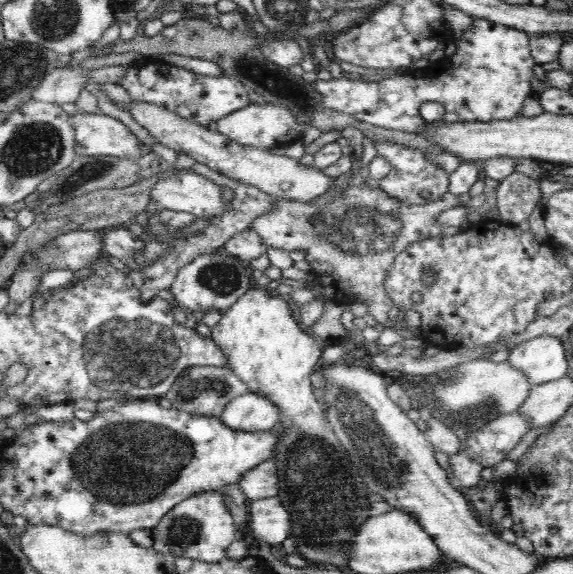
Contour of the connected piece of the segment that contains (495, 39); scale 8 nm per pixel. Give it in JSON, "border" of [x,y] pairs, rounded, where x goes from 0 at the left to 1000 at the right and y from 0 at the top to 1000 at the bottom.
{"border":[[[850,33],[827,35],[827,40],[812,52],[808,64],[794,71],[796,91],[785,99],[750,111],[745,118],[717,118],[710,125],[691,129],[661,143],[632,141],[628,134],[606,131],[595,138],[572,141],[548,136],[548,153],[562,169],[560,183],[572,192],[602,195],[635,214],[723,233],[736,233],[736,226],[743,220],[740,206],[733,200],[733,185],[740,178],[768,178],[775,185],[777,197],[770,213],[852,213],[908,202],[911,178],[921,167],[934,166],[925,139],[944,131],[928,101],[920,56],[864,42]]]}

